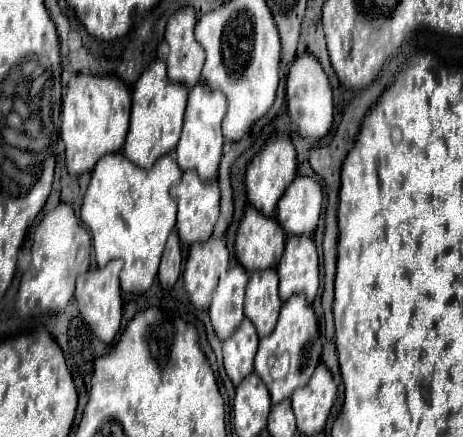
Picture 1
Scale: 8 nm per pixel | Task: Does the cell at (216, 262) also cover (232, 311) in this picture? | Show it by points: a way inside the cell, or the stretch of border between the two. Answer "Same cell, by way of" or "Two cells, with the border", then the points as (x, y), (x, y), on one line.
Two cells, with the border (208, 310), (211, 306), (212, 294), (220, 281), (220, 276), (224, 274), (232, 263)

